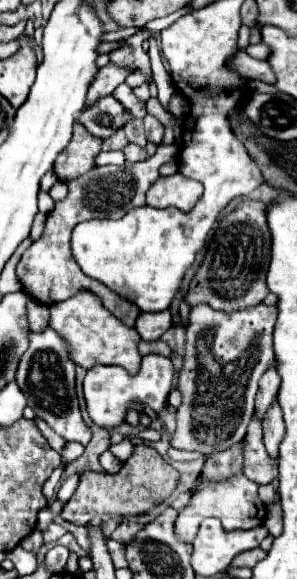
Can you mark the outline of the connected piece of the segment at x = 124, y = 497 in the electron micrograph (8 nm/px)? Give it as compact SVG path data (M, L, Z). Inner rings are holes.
M140 443L134 447L132 457L124 463L120 473L116 475L98 475L98 473L82 473L82 481L70 501L62 509L64 520L74 525L84 526L93 518L112 519L112 517L136 517L160 505L168 491L176 489L178 471L168 465L156 449Z

